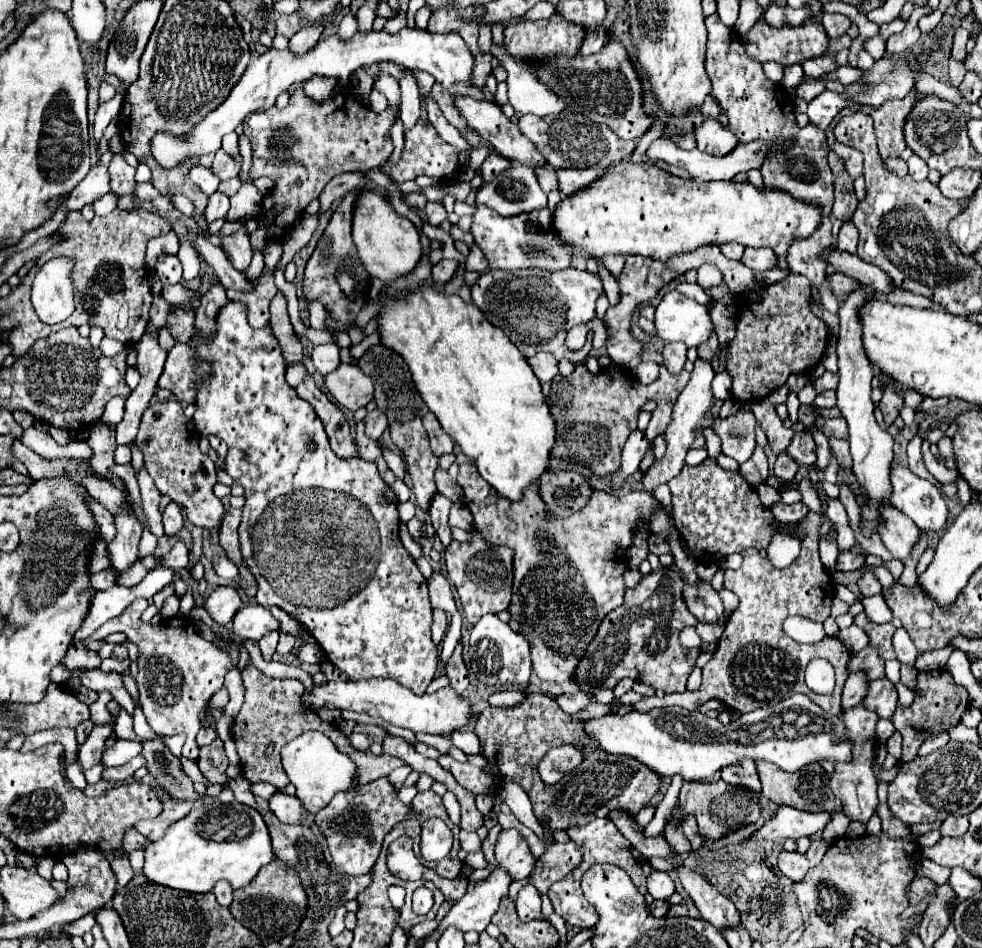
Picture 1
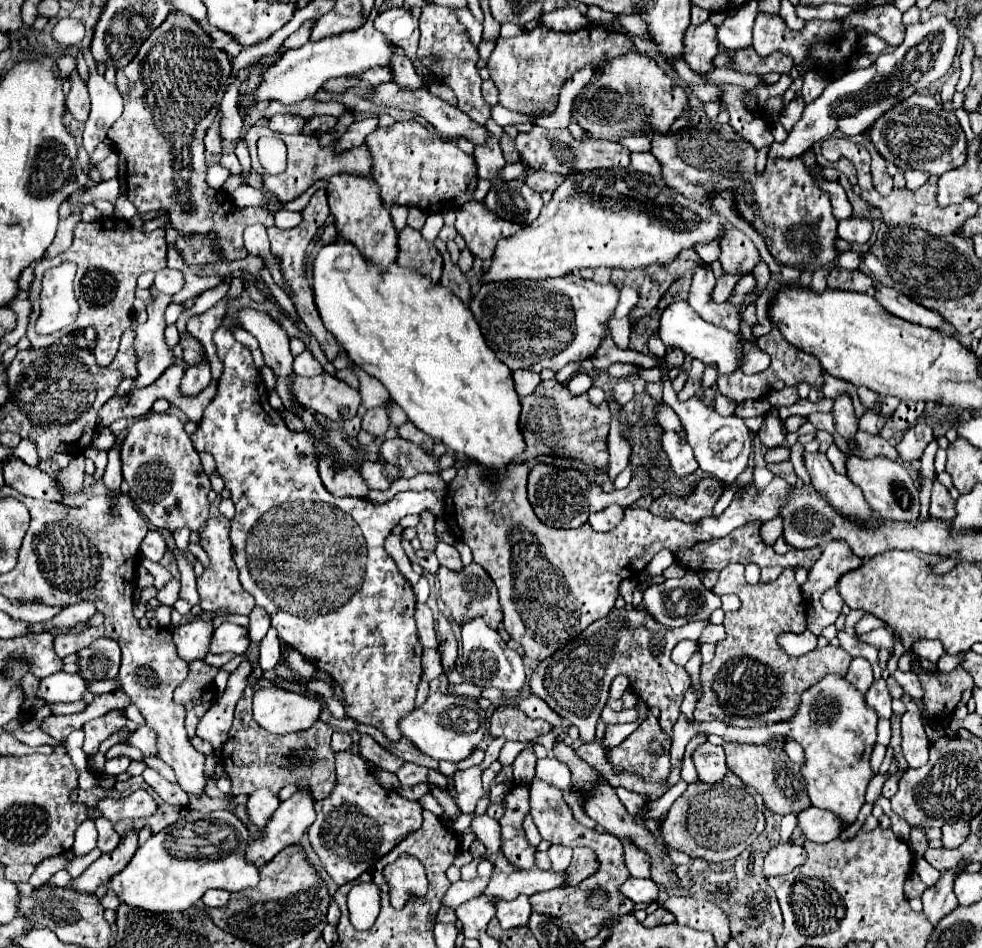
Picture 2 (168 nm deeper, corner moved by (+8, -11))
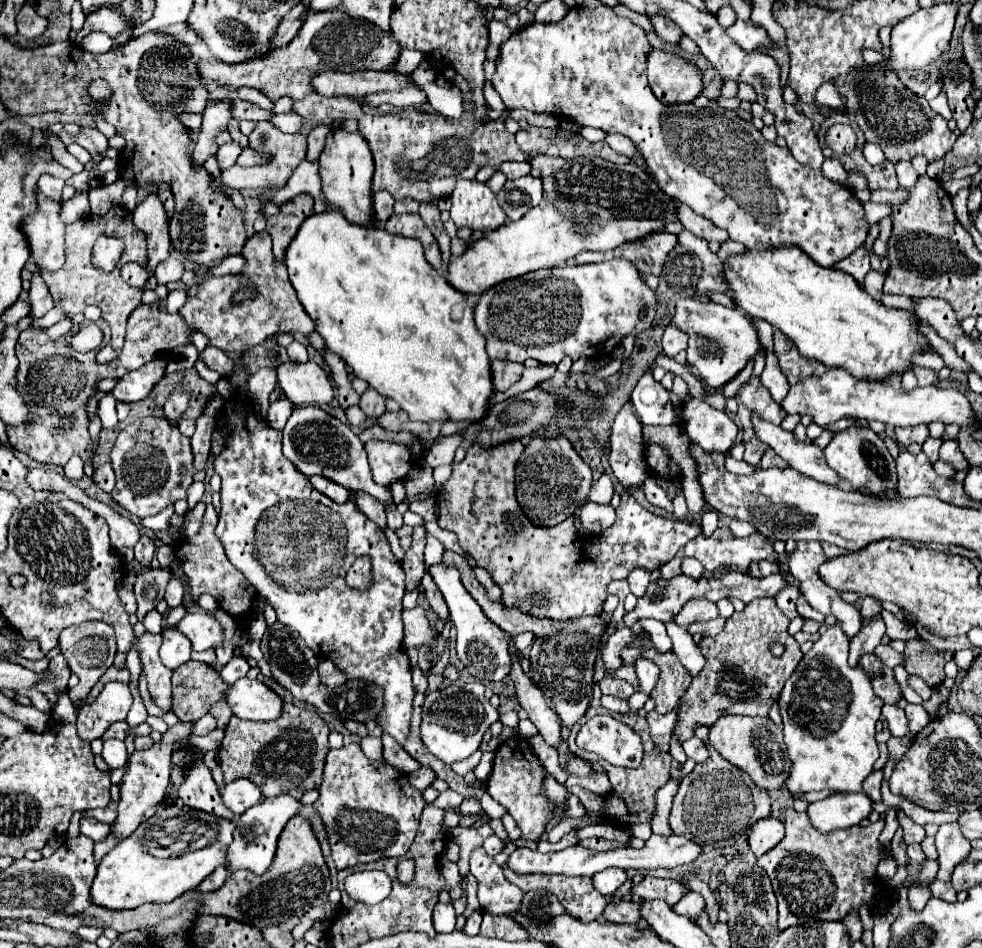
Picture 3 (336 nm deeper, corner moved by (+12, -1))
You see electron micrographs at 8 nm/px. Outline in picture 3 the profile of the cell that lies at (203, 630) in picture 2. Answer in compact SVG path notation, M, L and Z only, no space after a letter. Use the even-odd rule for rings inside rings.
M168 627L164 631L164 641L160 647L162 663L174 671L176 667L180 667L182 663L186 663L190 659L190 653L192 653L190 641L178 629Z

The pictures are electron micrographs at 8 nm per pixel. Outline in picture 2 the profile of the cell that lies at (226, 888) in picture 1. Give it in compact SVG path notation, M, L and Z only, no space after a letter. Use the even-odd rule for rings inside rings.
M210 889L202 895L202 901L206 907L224 907L228 903L230 893L222 891L222 889Z

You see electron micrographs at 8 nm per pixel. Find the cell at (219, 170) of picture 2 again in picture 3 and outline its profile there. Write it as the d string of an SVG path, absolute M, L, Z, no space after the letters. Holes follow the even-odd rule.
M230 141L230 143L222 145L222 147L218 149L218 153L216 153L216 159L218 159L220 169L232 167L232 165L236 163L236 159L238 159L240 153L242 153L242 147L240 147L236 141Z

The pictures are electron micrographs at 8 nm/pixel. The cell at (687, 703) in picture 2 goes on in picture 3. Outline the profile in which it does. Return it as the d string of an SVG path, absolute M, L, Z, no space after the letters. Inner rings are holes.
M702 725L696 727L694 735L708 745L710 759L706 763L698 763L692 773L688 773L674 797L674 805L670 811L670 827L674 835L682 835L702 847L706 845L732 845L736 837L746 835L750 827L770 815L770 797L768 791L760 789L748 773L736 769L732 763L720 757L716 749L708 742L708 728Z

